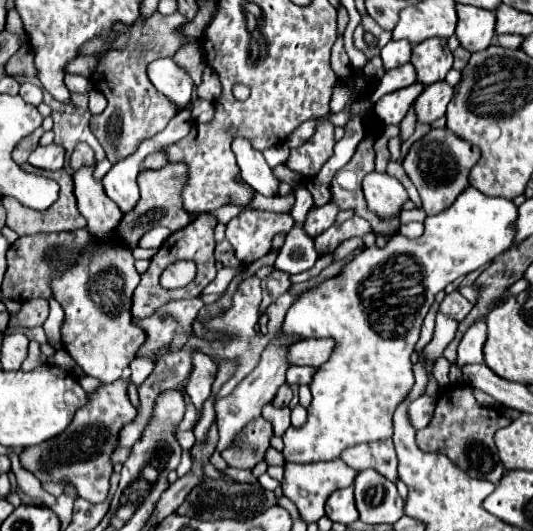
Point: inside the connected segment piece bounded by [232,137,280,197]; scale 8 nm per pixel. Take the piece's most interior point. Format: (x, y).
(255, 171)

